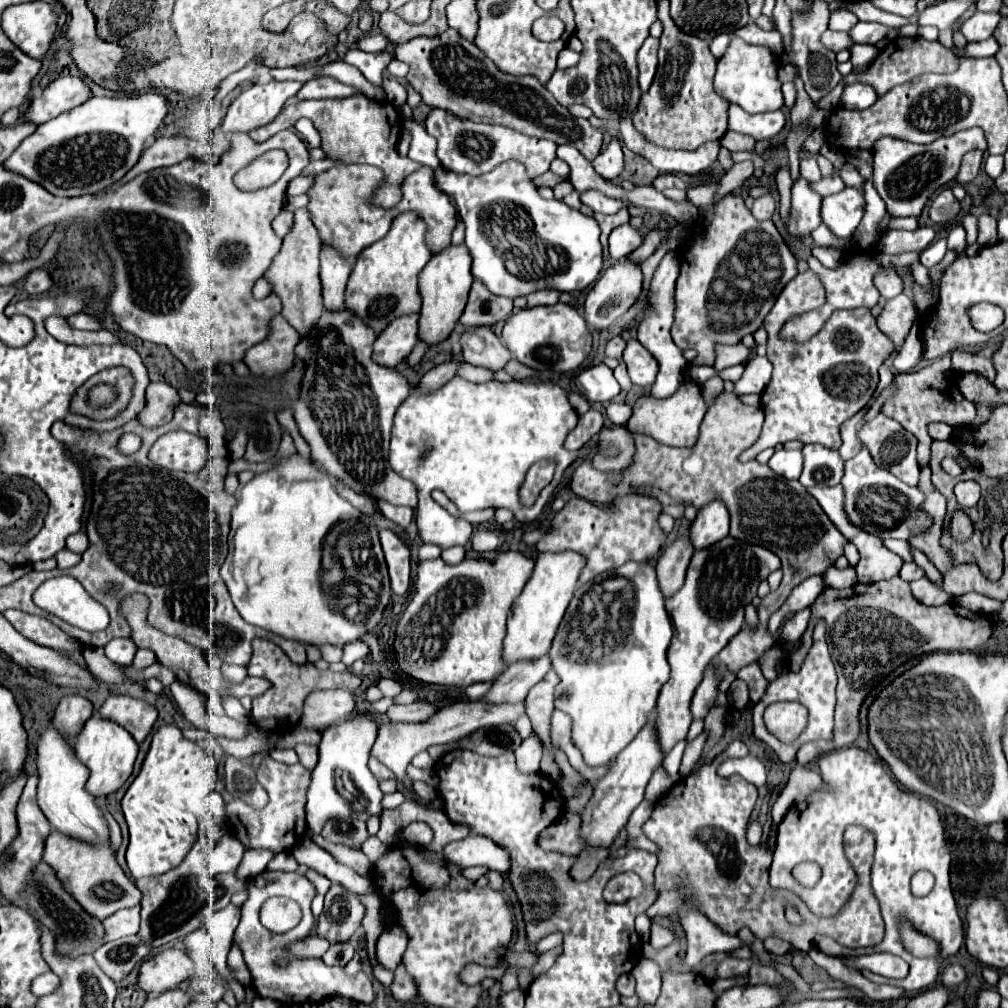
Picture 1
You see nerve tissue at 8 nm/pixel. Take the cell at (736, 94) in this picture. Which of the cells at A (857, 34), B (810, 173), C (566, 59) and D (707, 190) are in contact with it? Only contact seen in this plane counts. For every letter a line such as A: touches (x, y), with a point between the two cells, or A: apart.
A: apart
B: apart
C: apart
D: apart

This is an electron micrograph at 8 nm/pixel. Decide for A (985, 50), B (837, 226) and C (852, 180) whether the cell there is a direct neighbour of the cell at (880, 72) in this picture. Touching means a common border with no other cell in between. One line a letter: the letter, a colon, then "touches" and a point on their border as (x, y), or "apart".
A: touches (954, 54)
B: apart
C: apart

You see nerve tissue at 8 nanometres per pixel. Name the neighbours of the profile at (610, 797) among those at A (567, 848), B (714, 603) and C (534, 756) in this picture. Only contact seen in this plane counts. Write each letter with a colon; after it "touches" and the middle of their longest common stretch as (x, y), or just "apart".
A: touches (578, 833)
B: touches (658, 737)
C: apart

